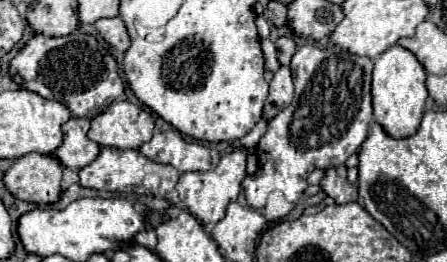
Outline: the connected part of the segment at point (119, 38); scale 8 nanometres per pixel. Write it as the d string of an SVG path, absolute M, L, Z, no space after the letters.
M114 16L114 18L100 18L94 22L94 28L98 30L98 34L118 52L124 52L128 50L130 46L130 38L128 38L128 32L126 32L126 26L122 22L120 16Z

